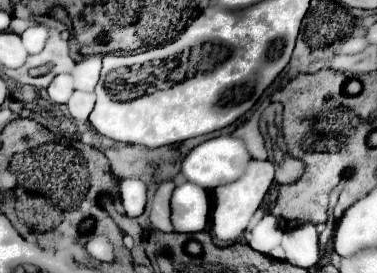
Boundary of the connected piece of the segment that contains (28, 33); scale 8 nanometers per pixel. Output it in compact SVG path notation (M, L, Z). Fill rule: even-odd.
M42 25L30 27L22 33L22 43L28 53L40 53L44 49L44 43L48 39L48 31Z

